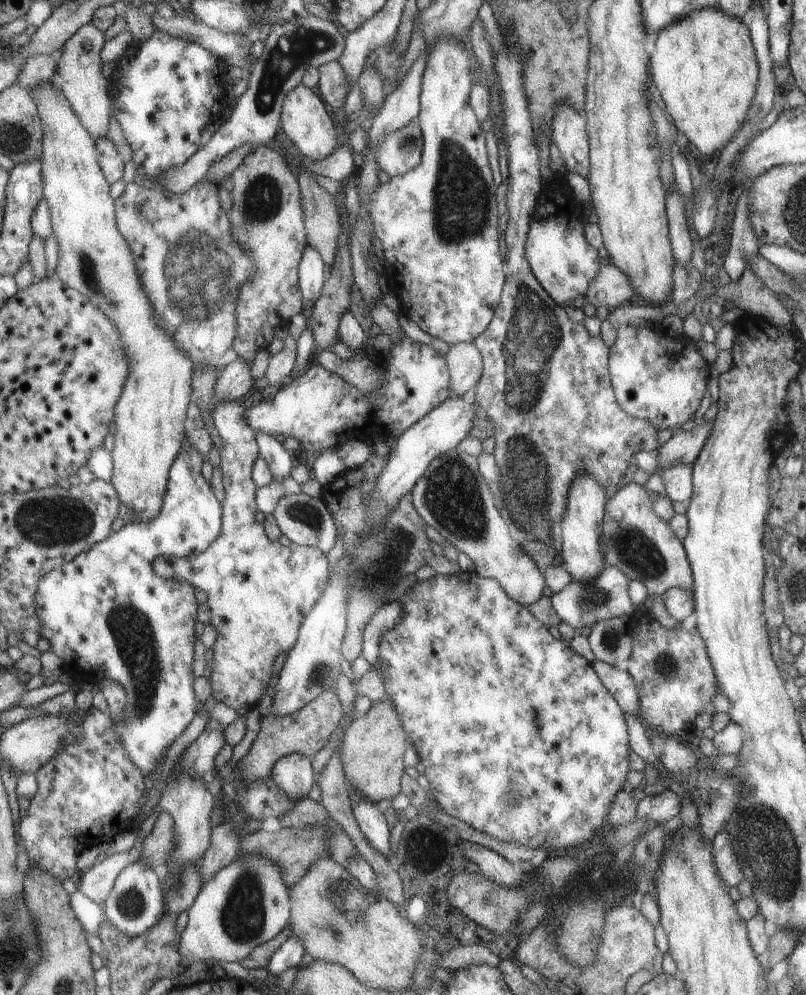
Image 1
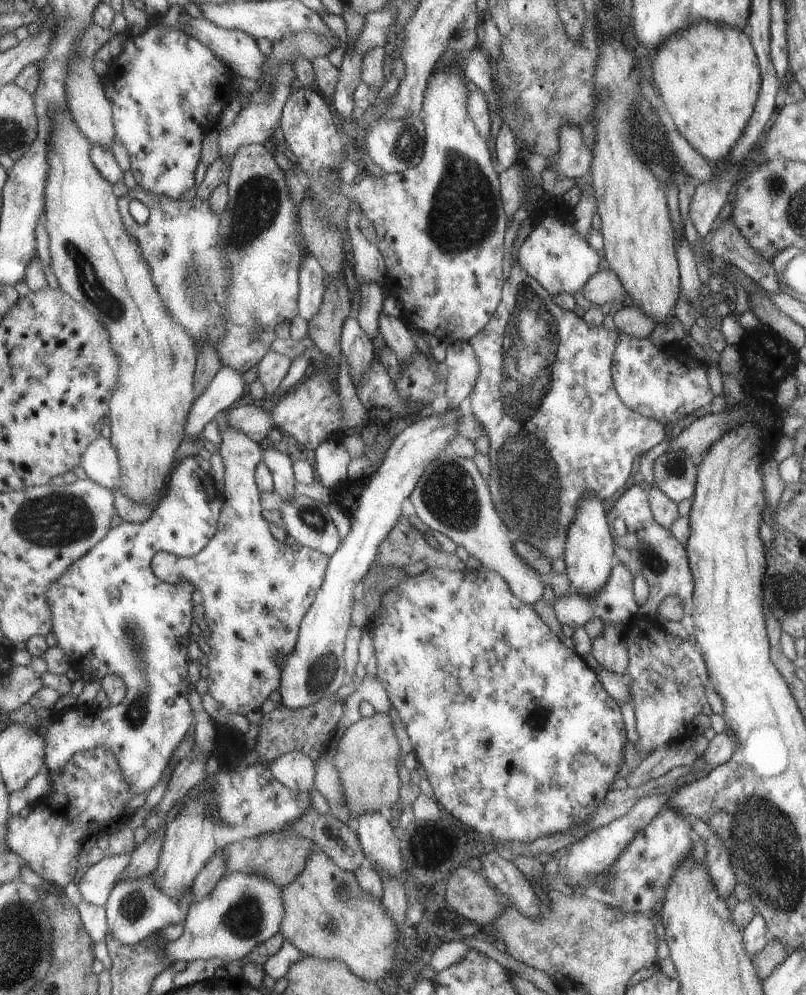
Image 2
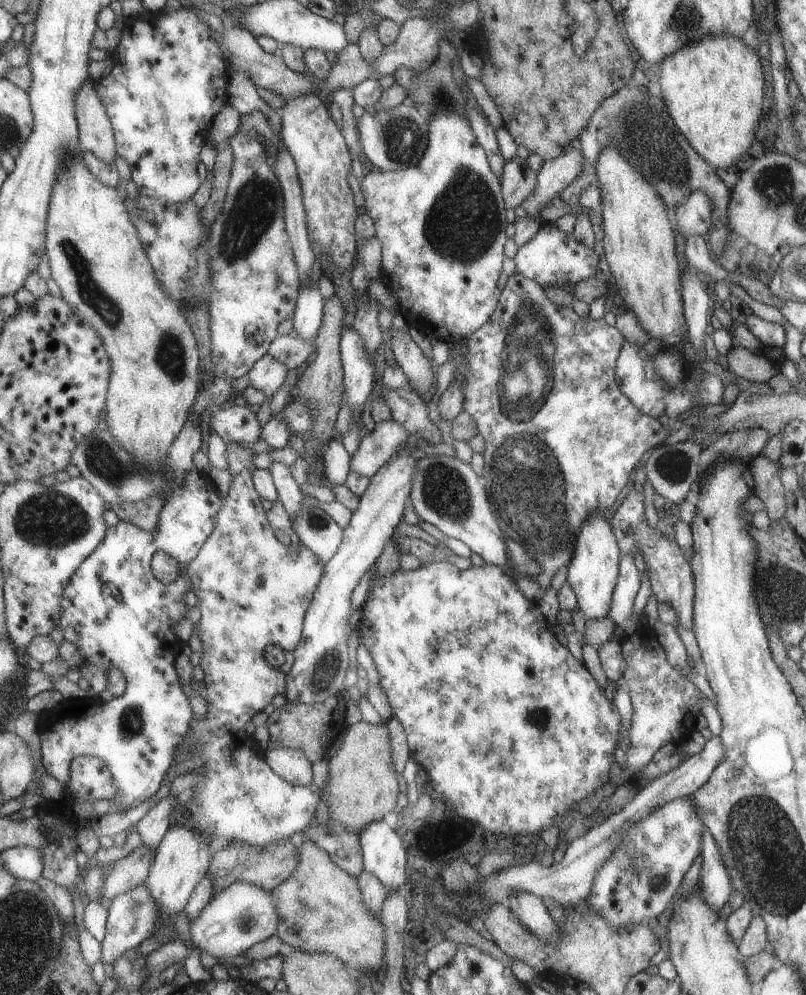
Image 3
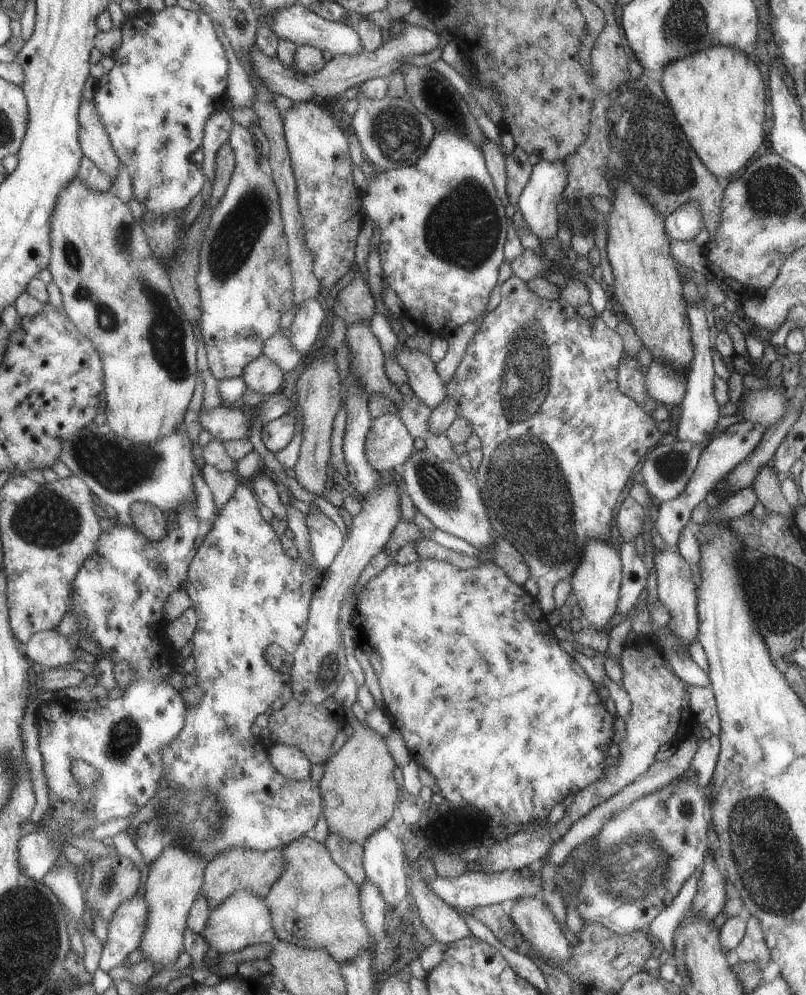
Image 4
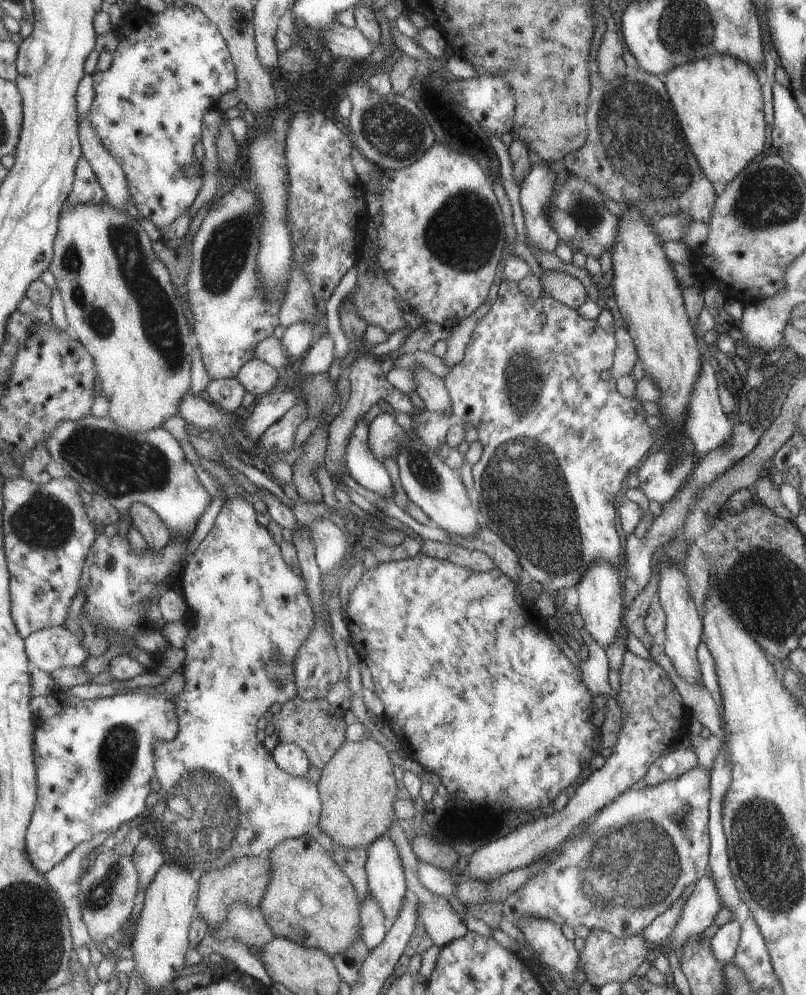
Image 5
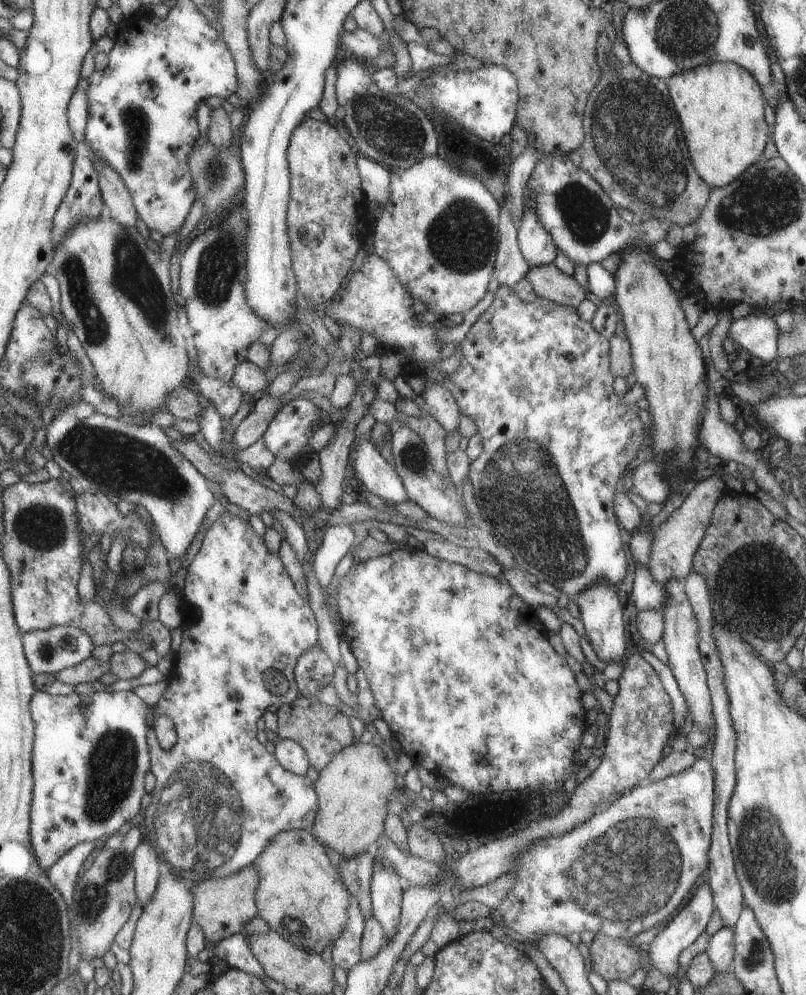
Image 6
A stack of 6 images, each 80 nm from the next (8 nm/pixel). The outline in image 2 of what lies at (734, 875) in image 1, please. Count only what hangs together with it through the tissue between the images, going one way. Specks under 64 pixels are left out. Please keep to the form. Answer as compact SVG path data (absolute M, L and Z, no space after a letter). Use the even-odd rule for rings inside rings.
M692 818L692 824L694 825L693 830L697 832L697 837L703 838L706 842L706 855L702 866L710 873L718 895L726 899L738 884L727 847L700 818Z

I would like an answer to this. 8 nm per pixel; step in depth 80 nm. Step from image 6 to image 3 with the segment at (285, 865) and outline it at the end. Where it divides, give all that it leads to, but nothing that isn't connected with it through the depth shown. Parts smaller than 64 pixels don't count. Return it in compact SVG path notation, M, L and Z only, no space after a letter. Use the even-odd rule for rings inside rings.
M303 840L297 850L295 872L271 891L278 913L275 934L286 948L335 955L347 970L372 977L381 964L383 925L364 905L358 881L337 868L330 856L311 841Z

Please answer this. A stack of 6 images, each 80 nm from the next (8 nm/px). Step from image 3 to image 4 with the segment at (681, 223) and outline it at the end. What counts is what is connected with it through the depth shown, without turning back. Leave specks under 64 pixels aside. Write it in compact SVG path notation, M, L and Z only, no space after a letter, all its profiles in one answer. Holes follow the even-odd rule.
M687 201L664 218L667 236L676 241L691 241L704 227L700 204Z

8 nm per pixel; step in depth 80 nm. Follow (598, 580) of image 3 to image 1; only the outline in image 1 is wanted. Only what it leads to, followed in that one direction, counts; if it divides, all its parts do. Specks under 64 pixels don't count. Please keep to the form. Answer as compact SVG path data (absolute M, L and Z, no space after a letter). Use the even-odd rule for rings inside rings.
M579 474L573 482L571 482L571 490L567 494L567 504L563 510L563 518L561 519L561 553L562 565L567 574L569 574L571 581L579 580L579 582L589 582L593 580L597 574L603 572L605 568L605 554L599 548L599 538L603 535L602 522L606 515L605 507L605 492L603 486L591 476L591 474Z

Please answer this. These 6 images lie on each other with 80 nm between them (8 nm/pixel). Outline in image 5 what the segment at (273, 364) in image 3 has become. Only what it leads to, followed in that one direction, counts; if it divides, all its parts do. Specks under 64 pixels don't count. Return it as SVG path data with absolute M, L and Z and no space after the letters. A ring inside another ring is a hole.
M251 358L235 376L244 390L256 398L278 388L279 376L276 368L266 365L259 359Z

